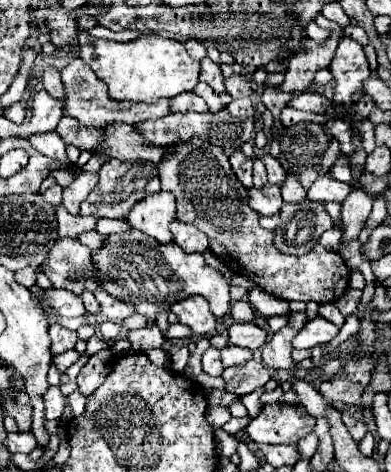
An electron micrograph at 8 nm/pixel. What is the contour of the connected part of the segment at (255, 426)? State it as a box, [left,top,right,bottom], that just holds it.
[246,404,314,444]

